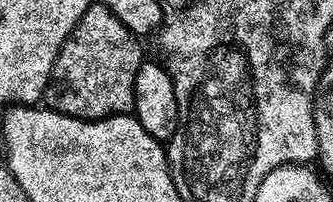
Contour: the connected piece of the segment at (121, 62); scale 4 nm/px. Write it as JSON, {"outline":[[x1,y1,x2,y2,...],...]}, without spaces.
{"outline":[[137,39,134,43,64,43,60,46,60,54,62,56,62,67,64,63,64,71,57,70,54,75,54,91,56,87,56,103,55,106,63,111,65,115,73,115,75,119,103,119,110,115,125,114,133,106,136,98,136,78,140,72,141,64,145,62,146,56,143,55,142,43]]}

